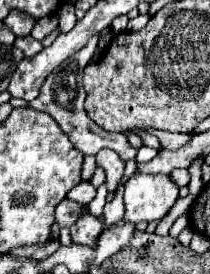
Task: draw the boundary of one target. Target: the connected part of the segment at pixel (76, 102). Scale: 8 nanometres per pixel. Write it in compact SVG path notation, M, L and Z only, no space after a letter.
M93 36L79 52L75 52L75 56L69 56L67 60L63 60L63 64L59 64L59 68L55 68L45 84L41 86L41 94L29 102L29 106L37 108L37 110L43 110L47 114L51 114L53 118L59 118L61 122L61 128L65 130L65 134L69 136L71 144L75 144L75 148L79 152L83 152L83 155L96 155L101 148L113 148L121 160L133 160L137 156L137 148L133 148L127 140L127 136L123 132L108 132L100 126L97 126L85 112L83 108L83 100L85 100L85 92L83 92L83 84L81 84L81 78L83 78L83 70L85 66L89 64L95 48L97 48L97 42L99 42L99 36Z

